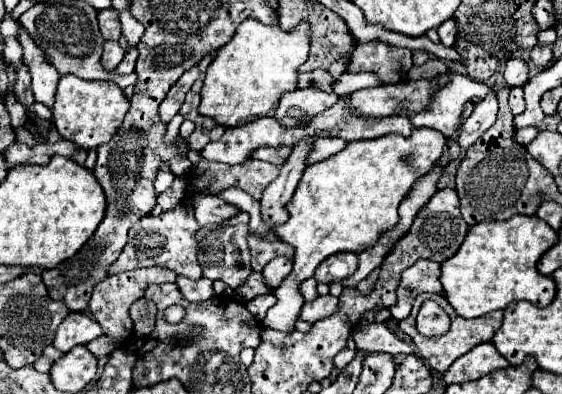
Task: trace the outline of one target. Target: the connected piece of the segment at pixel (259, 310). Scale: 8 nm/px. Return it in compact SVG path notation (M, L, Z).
M270 294L270 296L256 296L254 300L250 300L247 303L247 309L250 311L250 314L256 318L256 320L264 320L268 308L272 308L276 304L276 298Z

